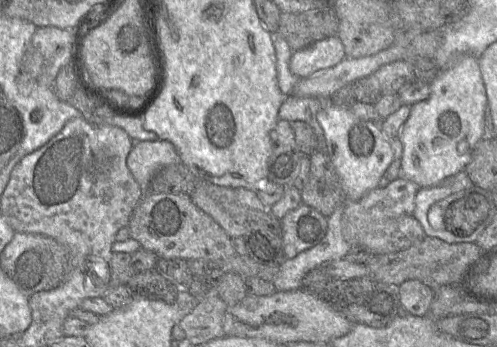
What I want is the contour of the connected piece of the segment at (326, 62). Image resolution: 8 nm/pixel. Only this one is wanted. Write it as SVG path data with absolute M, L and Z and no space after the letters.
M331 36L295 51L289 67L295 76L303 79L338 64L345 57L343 43L337 36Z

